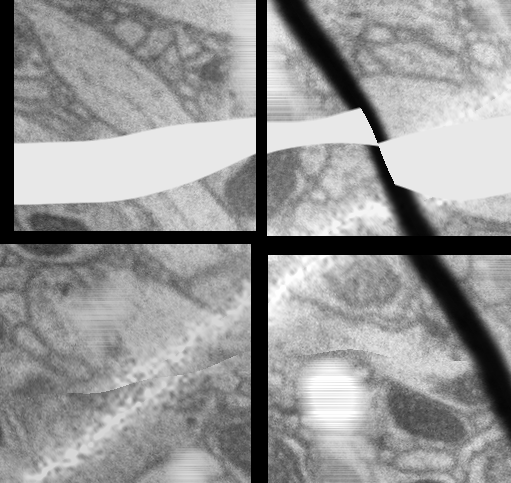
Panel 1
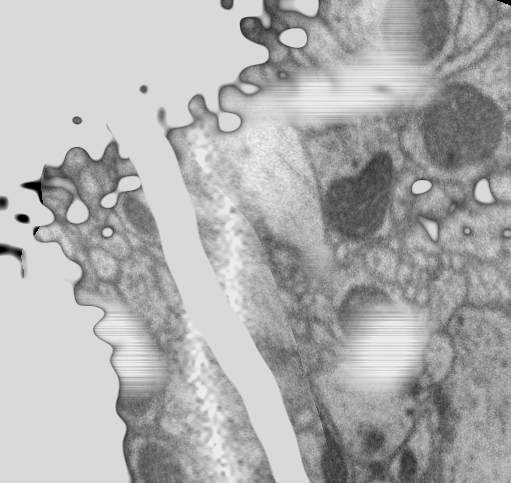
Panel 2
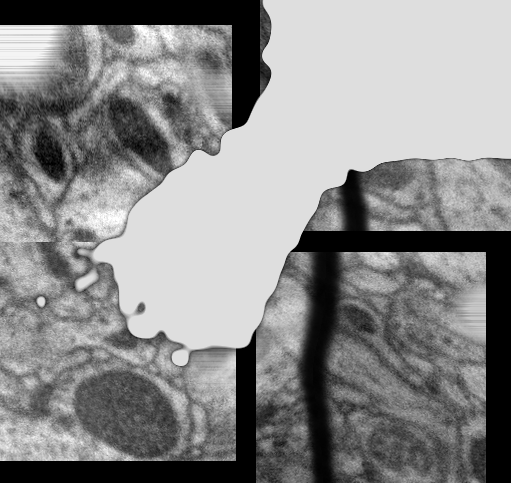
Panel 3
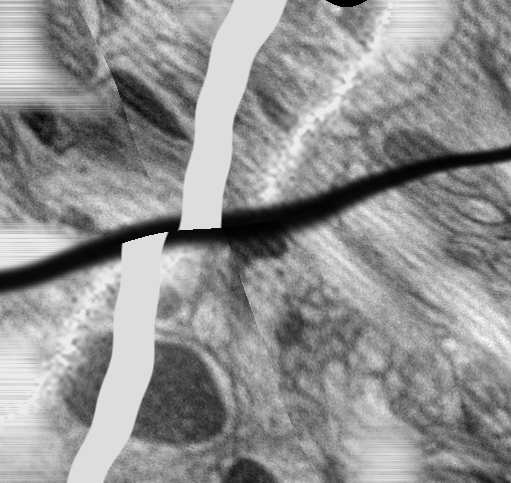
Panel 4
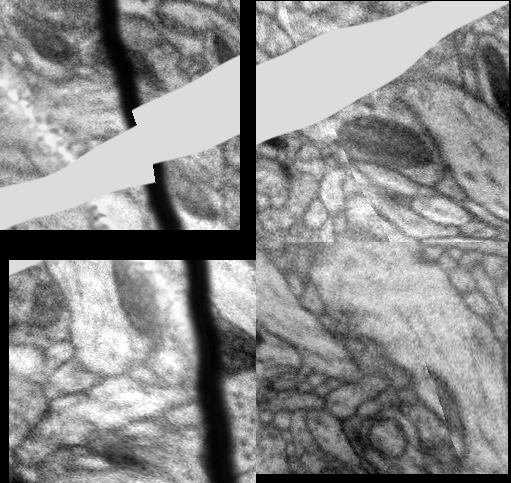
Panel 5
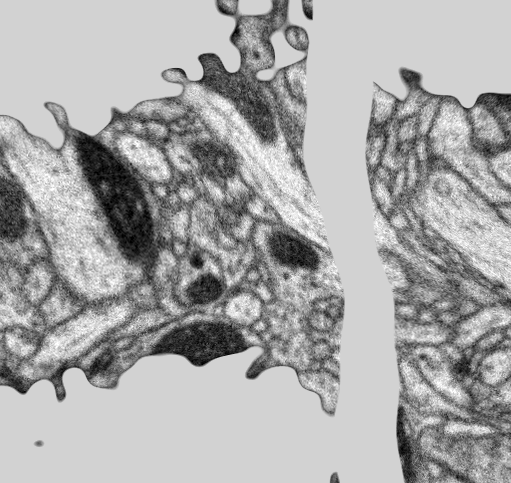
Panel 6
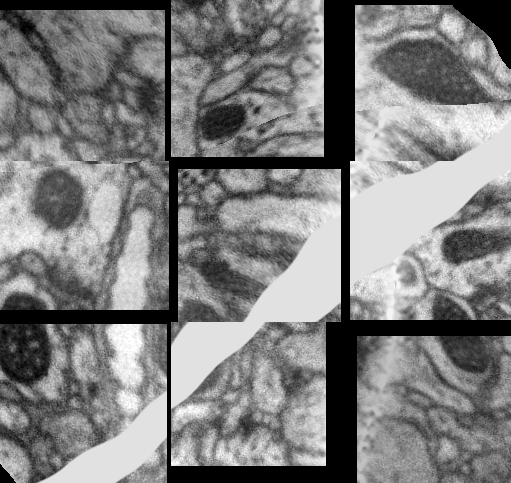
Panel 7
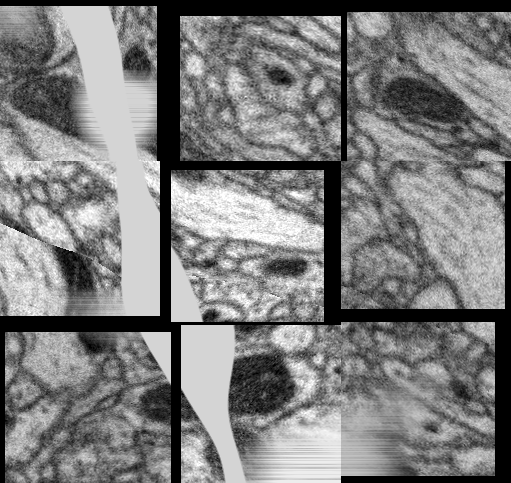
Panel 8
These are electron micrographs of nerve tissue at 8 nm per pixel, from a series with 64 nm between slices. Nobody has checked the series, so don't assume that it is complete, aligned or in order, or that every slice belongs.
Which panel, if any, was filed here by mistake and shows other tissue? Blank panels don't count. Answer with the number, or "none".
7

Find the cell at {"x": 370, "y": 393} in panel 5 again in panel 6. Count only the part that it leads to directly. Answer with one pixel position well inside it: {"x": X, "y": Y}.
{"x": 468, "y": 332}

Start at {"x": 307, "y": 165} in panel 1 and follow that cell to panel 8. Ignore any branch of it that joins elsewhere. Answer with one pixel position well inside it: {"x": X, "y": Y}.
{"x": 289, "y": 333}

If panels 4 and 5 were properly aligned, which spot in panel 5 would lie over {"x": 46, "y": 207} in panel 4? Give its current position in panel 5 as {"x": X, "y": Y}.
{"x": 74, "y": 129}

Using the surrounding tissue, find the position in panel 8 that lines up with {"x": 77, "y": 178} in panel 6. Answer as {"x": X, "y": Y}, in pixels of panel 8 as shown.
{"x": 47, "y": 266}

